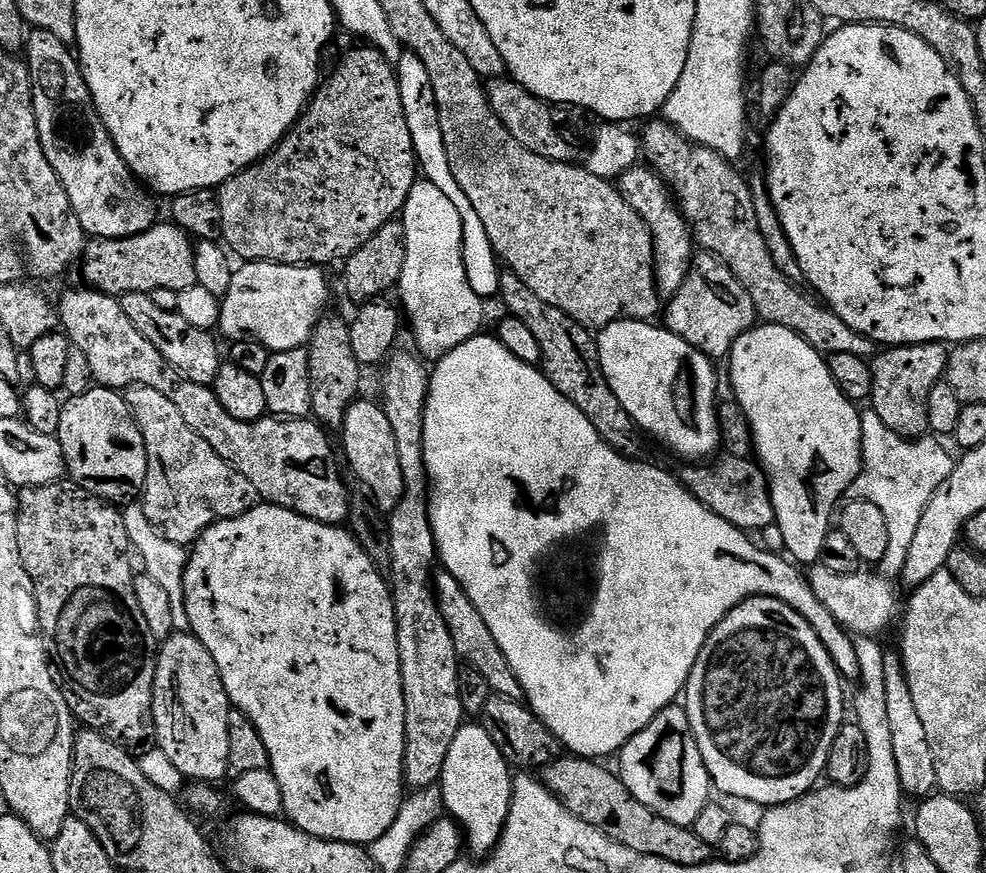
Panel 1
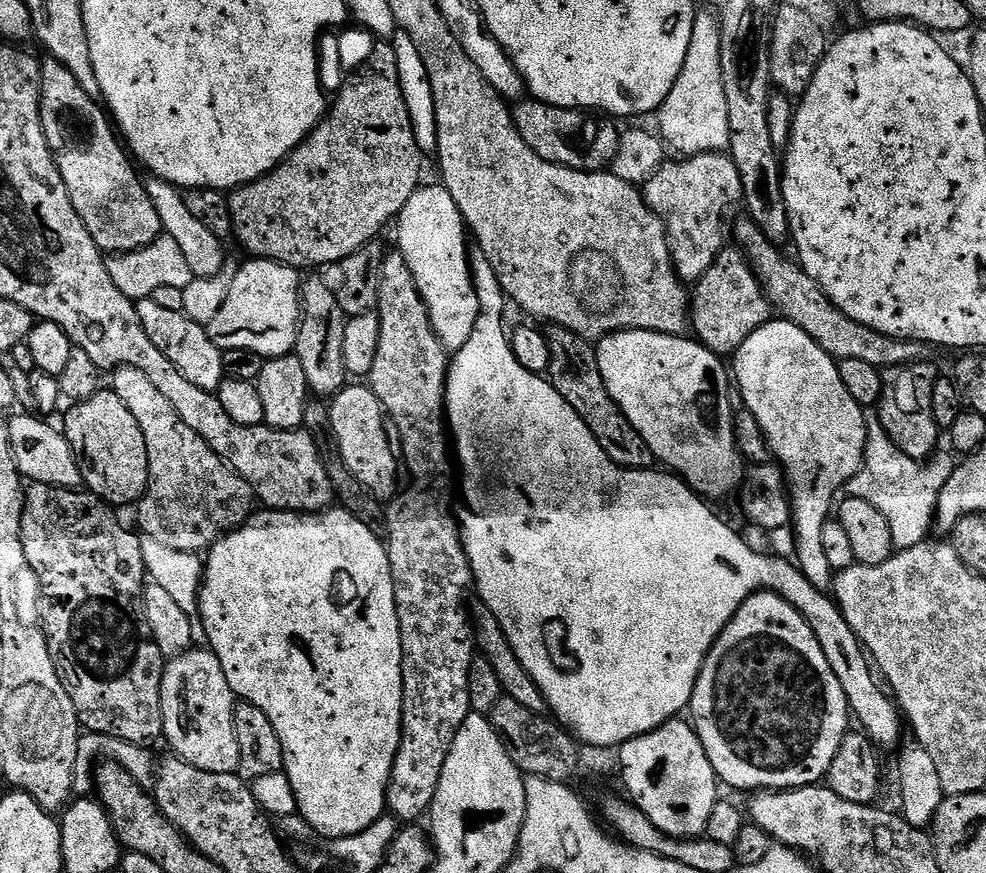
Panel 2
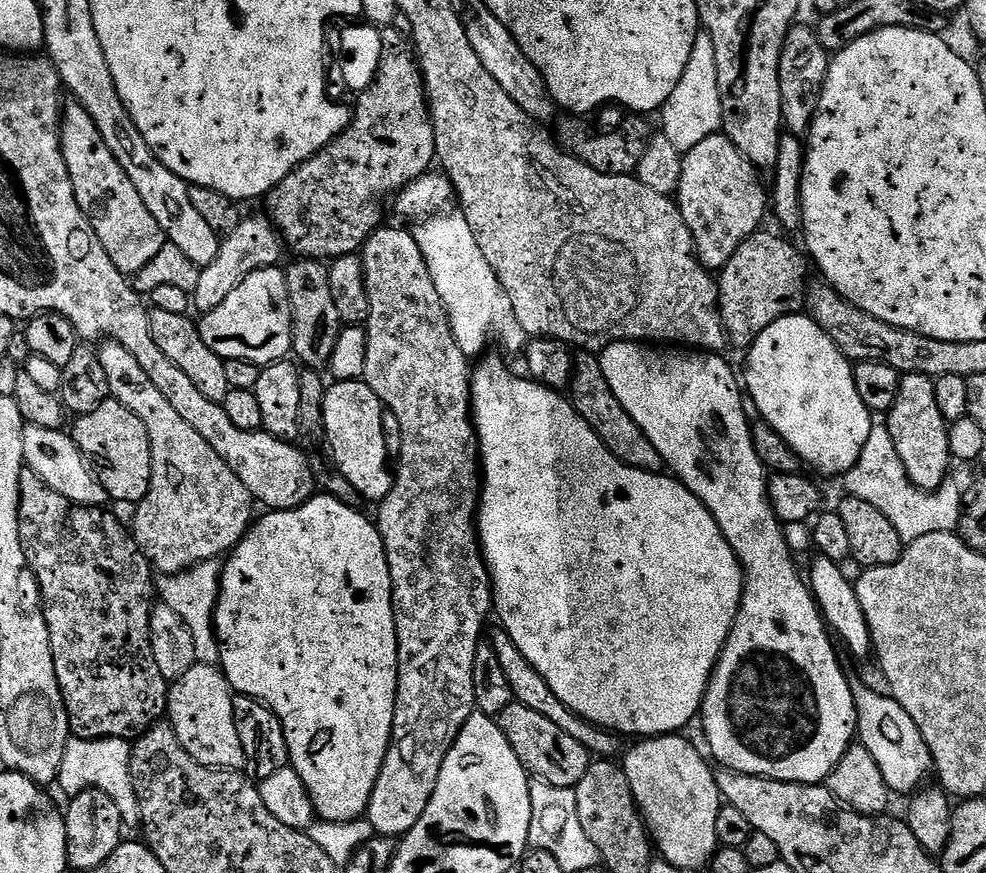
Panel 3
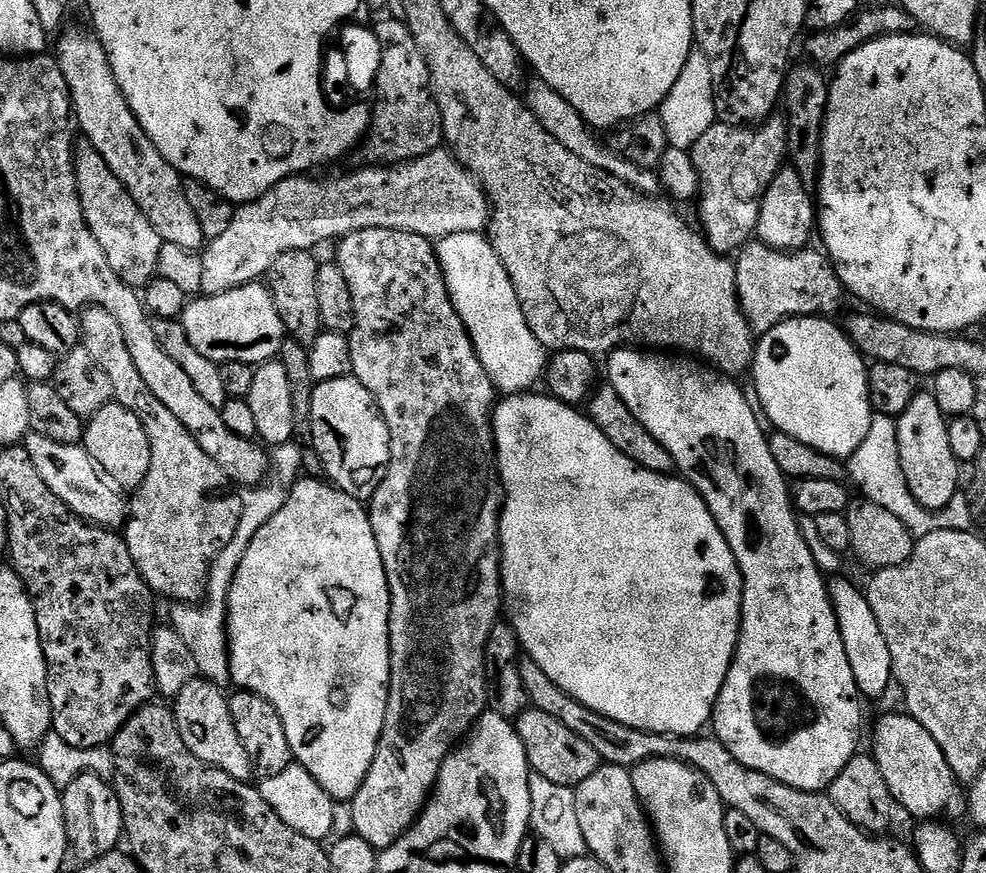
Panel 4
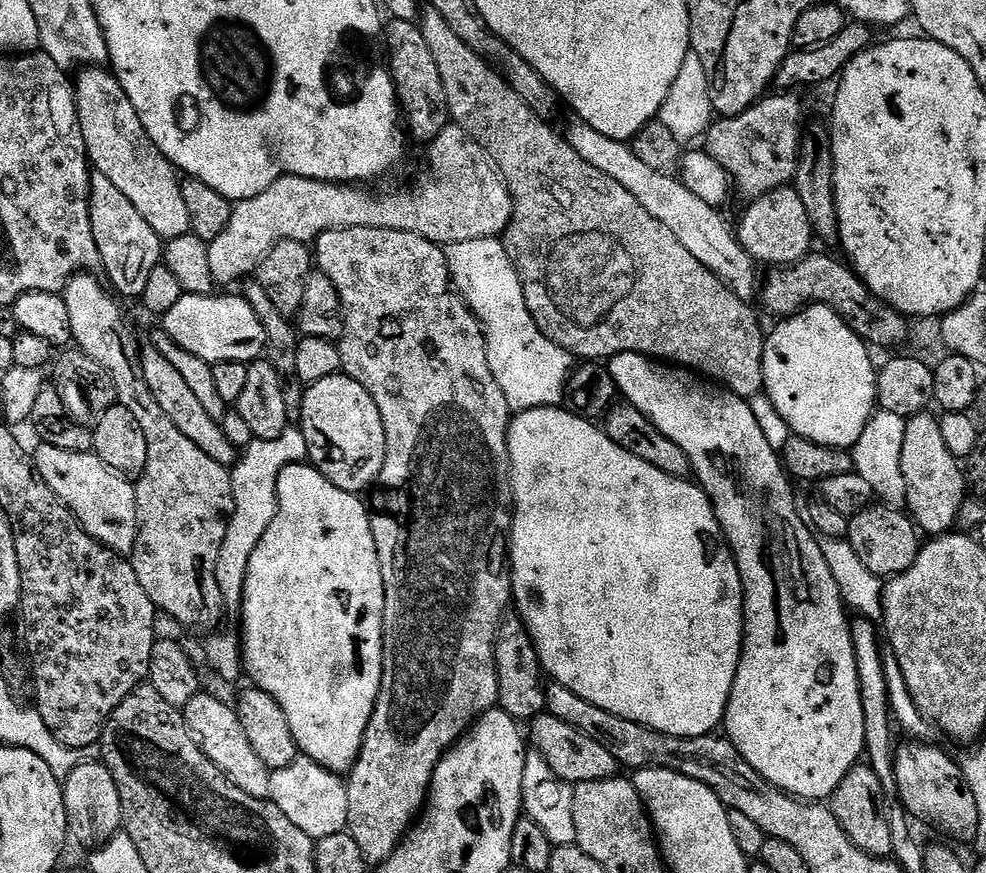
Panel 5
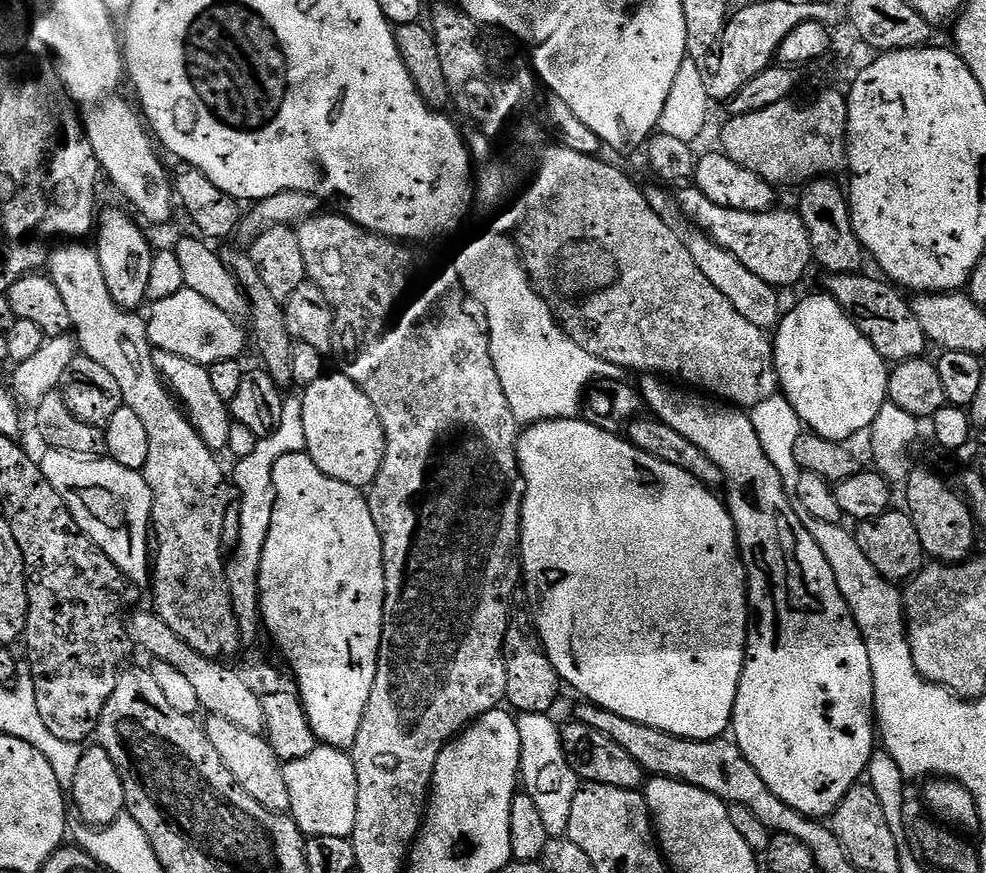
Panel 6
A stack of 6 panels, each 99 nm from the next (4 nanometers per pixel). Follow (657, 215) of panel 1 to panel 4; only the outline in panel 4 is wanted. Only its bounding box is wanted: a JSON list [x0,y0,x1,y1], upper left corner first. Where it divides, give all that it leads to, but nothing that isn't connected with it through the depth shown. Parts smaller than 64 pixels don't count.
[690,114,788,254]

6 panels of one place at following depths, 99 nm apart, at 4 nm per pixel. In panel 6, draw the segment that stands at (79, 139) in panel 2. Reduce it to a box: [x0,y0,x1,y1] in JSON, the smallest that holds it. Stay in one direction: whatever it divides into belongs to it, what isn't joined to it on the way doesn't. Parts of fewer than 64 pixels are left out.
[94,208,154,310]

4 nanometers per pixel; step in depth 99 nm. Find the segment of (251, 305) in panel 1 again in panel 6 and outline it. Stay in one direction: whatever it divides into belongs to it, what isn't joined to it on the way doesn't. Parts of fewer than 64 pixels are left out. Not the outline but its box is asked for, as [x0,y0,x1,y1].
[146,287,245,366]

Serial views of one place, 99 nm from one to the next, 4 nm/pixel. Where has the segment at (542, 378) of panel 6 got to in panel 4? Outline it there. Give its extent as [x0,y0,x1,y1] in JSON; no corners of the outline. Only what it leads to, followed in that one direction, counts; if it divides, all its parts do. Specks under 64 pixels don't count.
[435,232,546,394]

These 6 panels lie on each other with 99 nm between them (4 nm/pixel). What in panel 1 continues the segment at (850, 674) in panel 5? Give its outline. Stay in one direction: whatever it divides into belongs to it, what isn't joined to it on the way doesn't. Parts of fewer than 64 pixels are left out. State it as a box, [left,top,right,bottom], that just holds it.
[596,319,846,806]

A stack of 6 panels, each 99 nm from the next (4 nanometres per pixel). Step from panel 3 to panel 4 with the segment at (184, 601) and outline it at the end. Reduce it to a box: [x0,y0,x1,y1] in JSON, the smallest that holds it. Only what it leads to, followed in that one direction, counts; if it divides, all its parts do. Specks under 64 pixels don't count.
[170,442,306,690]

